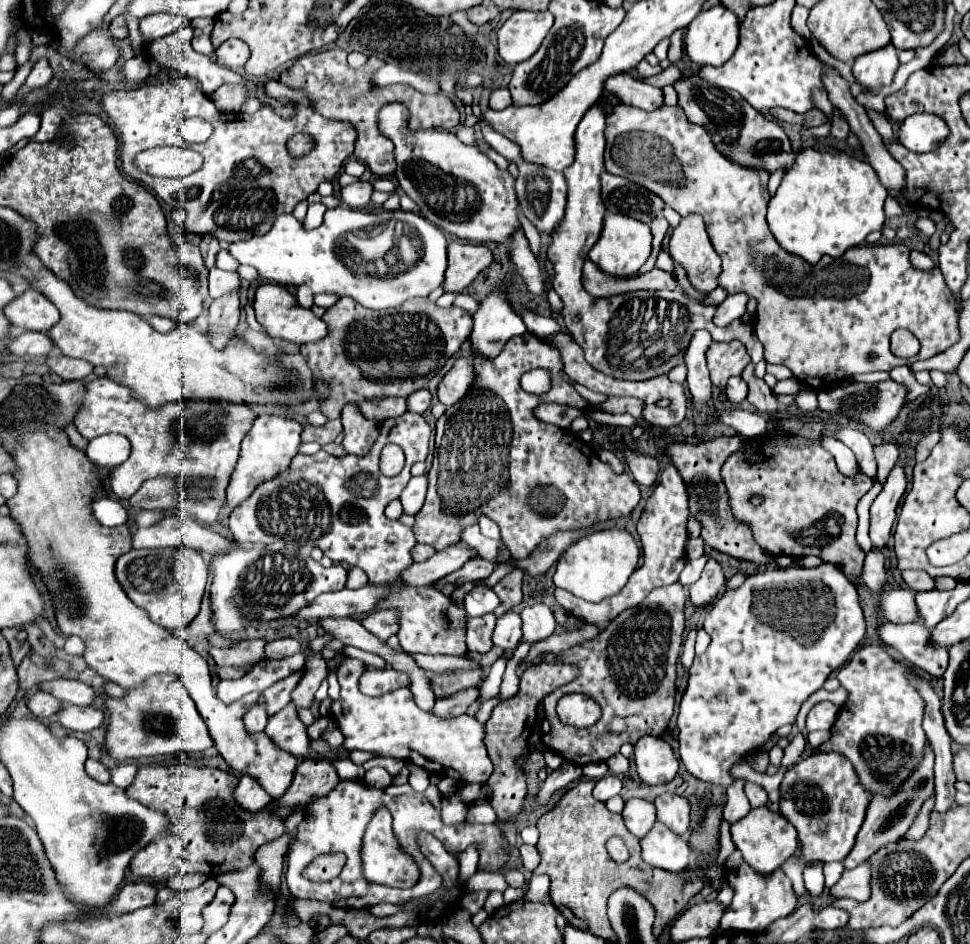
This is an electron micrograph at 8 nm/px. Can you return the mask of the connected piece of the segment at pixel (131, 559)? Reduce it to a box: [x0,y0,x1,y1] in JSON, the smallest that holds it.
[115,546,207,632]

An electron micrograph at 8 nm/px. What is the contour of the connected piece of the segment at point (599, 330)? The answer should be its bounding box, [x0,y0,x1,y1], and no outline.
[547,102,763,380]

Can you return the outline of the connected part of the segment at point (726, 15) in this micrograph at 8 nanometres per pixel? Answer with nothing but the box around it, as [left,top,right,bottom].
[685,6,739,66]

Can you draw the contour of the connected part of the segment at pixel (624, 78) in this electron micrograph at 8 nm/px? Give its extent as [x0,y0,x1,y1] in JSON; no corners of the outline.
[605,74,665,112]

